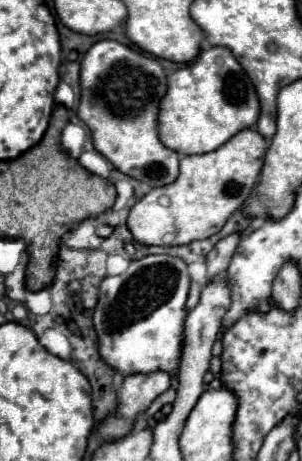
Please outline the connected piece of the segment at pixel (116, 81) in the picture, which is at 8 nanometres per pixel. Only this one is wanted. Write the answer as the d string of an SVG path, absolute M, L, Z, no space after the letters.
M103 39L97 41L83 57L81 61L81 71L83 71L83 83L81 83L81 103L77 109L79 119L91 129L93 133L93 145L95 149L105 155L115 169L119 169L125 175L131 175L149 187L159 187L173 183L179 175L179 155L171 149L167 149L157 135L157 111L159 111L159 101L167 91L167 77L159 61L151 59L145 53L133 51L131 47Z

